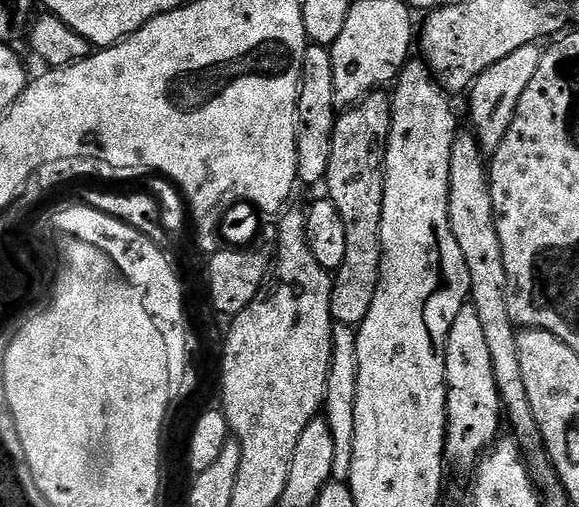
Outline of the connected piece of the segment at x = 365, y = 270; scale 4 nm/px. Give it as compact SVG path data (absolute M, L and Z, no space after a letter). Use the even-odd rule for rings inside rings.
M372 92L362 102L338 115L333 128L326 197L341 212L345 223L345 264L334 271L331 284L331 316L340 326L358 327L373 304L381 268L381 212L385 196L383 165L391 131L391 98Z

